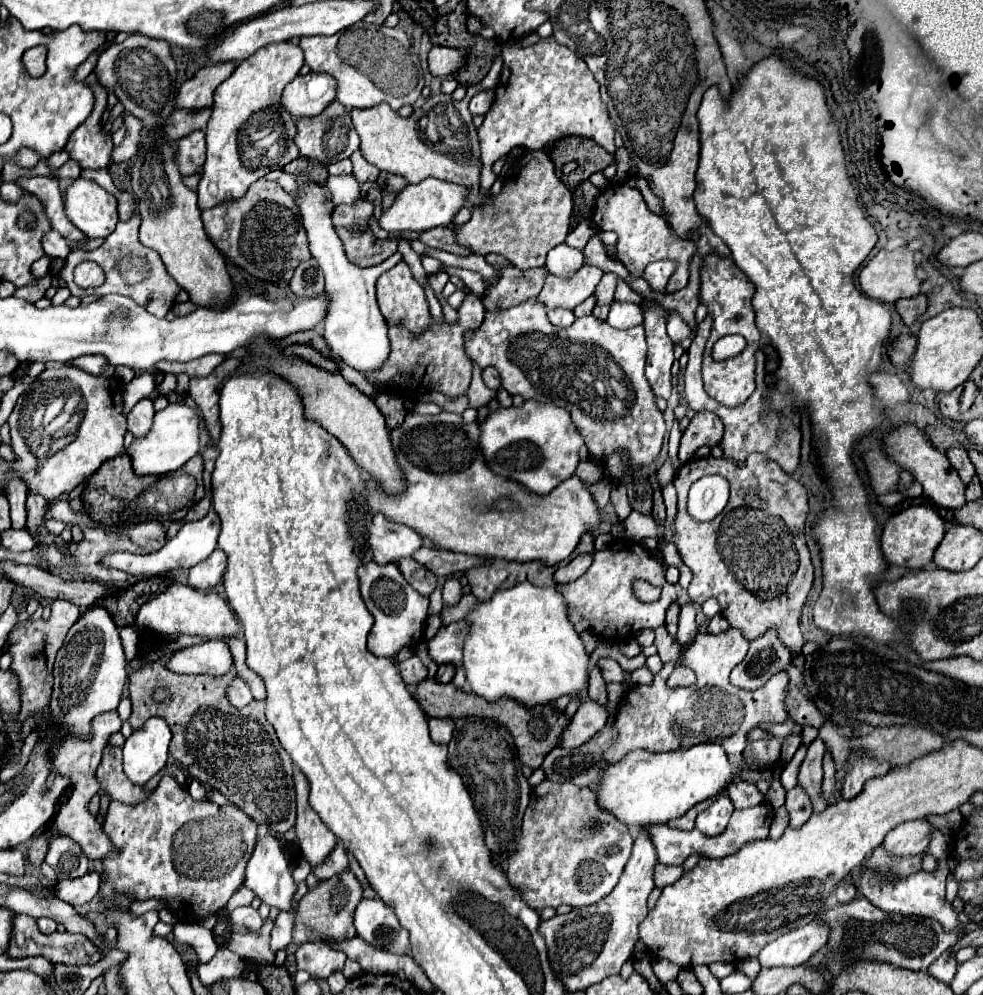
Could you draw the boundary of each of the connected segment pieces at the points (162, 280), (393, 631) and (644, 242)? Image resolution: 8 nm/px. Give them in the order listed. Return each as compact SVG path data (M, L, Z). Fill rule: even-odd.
M134 212L130 216L130 220L126 222L120 222L116 226L116 230L104 240L104 244L92 252L84 252L84 250L72 250L66 258L66 264L64 264L64 270L62 270L62 278L66 274L66 284L70 288L70 292L78 298L86 298L86 296L104 296L104 294L122 294L122 296L128 296L132 298L136 304L140 304L142 308L146 308L150 314L158 316L158 318L164 318L166 312L172 308L174 304L174 298L178 296L178 292L182 290L174 278L166 272L162 260L160 260L160 254L154 252L152 248L144 246L140 240L138 240L138 228L140 228L140 216ZM82 260L94 260L106 274L106 282L100 286L100 288L78 288L74 284L74 268L82 262Z
M374 560L362 564L358 568L360 592L366 600L366 608L374 616L374 626L368 636L368 650L374 656L390 656L390 652L398 652L404 648L404 640L416 640L422 634L422 626L426 620L428 598L420 596L402 576L396 564L378 566Z
M622 184L622 186L608 186L600 192L594 210L592 210L592 222L598 230L614 230L618 234L618 260L630 270L632 276L642 276L646 264L656 260L674 260L678 266L674 270L674 276L670 278L666 292L678 292L688 284L688 262L690 256L696 252L696 246L692 240L678 238L670 232L670 226L666 220L650 212L650 208L644 202L644 196L638 188Z

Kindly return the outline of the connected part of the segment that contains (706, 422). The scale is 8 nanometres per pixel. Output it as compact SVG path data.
M696 412L690 426L684 430L678 450L678 460L688 462L700 446L716 446L722 442L724 424L712 412Z

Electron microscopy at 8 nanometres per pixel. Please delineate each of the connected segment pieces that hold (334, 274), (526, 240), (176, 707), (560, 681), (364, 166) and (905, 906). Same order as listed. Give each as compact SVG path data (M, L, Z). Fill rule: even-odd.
M296 176L296 180L300 186L300 198L296 198L296 202L300 206L304 228L308 232L310 252L318 260L318 266L326 276L326 294L330 296L330 308L324 318L324 338L332 348L332 352L340 356L354 370L358 372L376 370L382 366L382 362L390 352L386 320L380 314L380 308L376 304L376 280L382 272L390 270L400 262L400 254L396 252L386 262L370 268L354 266L344 254L342 242L330 220L330 212L324 208L324 200L328 192L326 186L318 186L310 182L306 176Z
M530 150L504 176L504 186L500 194L492 196L490 200L486 200L486 204L476 206L472 210L470 222L458 228L456 240L458 244L468 246L476 254L484 256L488 252L496 252L508 258L518 270L528 270L528 268L544 266L548 250L566 240L570 232L570 216L572 216L572 192L556 176L554 164L550 164L550 158L542 150Z
M172 650L154 662L144 662L142 668L126 666L132 702L130 726L138 730L152 716L164 718L172 730L172 758L178 760L192 778L200 780L208 790L224 794L256 824L284 834L294 826L296 818L292 760L280 744L274 726L264 716L264 700L252 700L246 708L234 708L226 700L226 688L230 680L236 678L236 670L224 676L176 674L166 668L170 656ZM158 688L168 688L170 700L156 702L154 692Z
M530 582L516 584L516 586L508 588L508 590L496 592L492 596L492 600L488 600L488 602L480 602L478 608L474 608L466 616L466 620L470 622L470 634L468 634L466 644L464 644L464 662L462 662L462 666L466 670L466 680L470 682L474 694L478 694L478 696L482 696L482 698L486 698L490 702L500 700L500 698L512 698L512 700L518 700L526 708L532 708L532 706L538 706L538 704L552 704L560 696L570 696L572 700L586 696L586 692L588 692L588 662L590 662L590 658L588 658L586 648L584 648L580 636L576 634L572 622L566 618L566 604L564 604L562 596L554 588L540 588L540 586L534 586Z
M358 150L350 156L350 160L352 160L352 164L354 164L354 172L352 172L352 174L356 176L356 180L358 180L360 184L364 184L364 182L376 182L380 170L374 168L370 162L366 162L366 158L364 158Z
M938 860L938 870L934 874L928 874L922 870L914 876L908 876L906 880L896 880L896 882L886 882L882 876L878 876L874 872L860 872L860 876L856 880L856 888L884 912L932 918L932 920L940 922L946 932L954 932L962 938L966 934L964 924L958 920L954 906L946 900L946 884L940 880L940 870L950 870L946 860Z

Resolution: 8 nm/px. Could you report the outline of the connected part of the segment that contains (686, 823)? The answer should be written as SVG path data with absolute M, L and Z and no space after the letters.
M710 798L710 800L706 800L706 802L696 804L696 806L694 806L694 808L690 808L684 816L670 820L670 822L668 822L668 826L670 826L670 828L678 828L678 830L692 830L692 828L694 828L694 820L696 820L696 816L698 816L702 810L706 810L706 808L712 804L712 800L714 800L714 798Z

